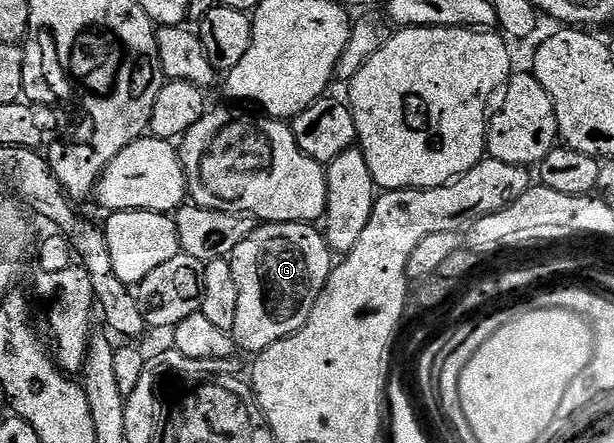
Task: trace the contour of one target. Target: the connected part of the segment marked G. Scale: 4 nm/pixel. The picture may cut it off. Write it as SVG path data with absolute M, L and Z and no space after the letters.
M302 221L261 224L249 237L242 239L238 247L234 247L230 260L234 283L238 283L238 319L234 319L231 334L236 338L237 350L244 352L245 349L249 355L261 353L306 324L334 268L334 254L328 248L323 232L315 224Z

